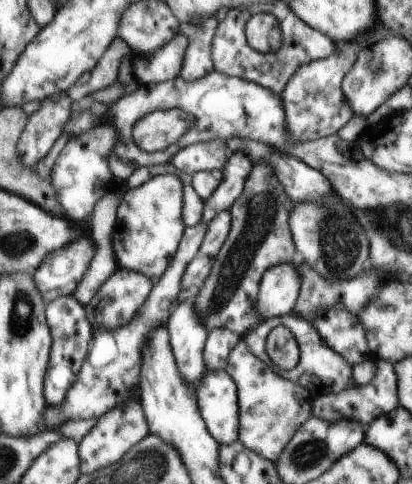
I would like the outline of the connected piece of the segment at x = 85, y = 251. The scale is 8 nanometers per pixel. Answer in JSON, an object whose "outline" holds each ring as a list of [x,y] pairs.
{"outline":[[[75,238],[70,245],[50,253],[45,263],[33,272],[43,299],[49,304],[57,297],[75,293],[95,256],[96,244],[87,238]]]}

